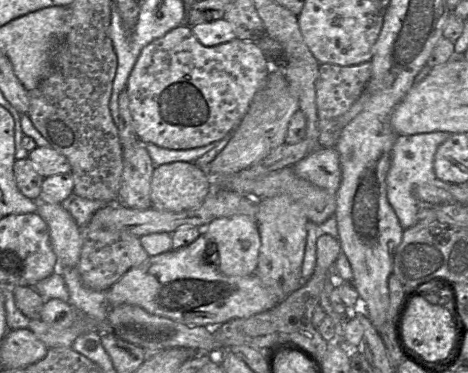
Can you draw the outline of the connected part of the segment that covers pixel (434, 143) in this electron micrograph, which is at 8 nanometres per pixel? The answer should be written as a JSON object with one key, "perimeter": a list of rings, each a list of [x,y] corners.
{"perimeter":[[[430,132],[396,137],[391,155],[391,165],[387,174],[387,198],[396,213],[402,228],[415,225],[422,204],[416,198],[414,189],[436,179],[434,156],[438,147],[451,136],[448,132]]]}

